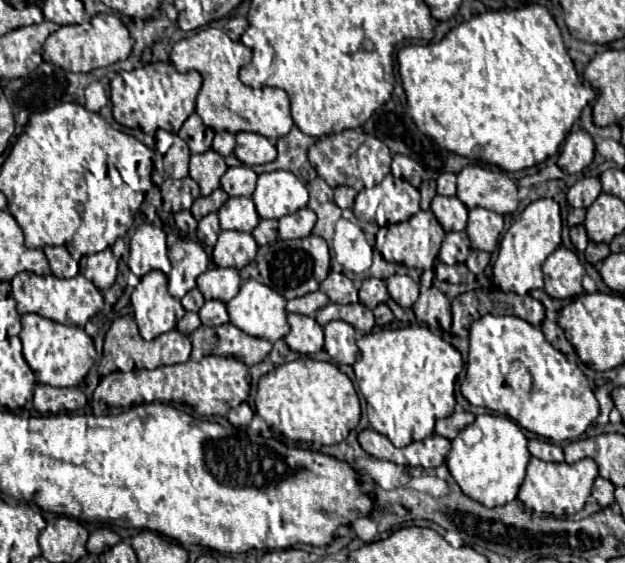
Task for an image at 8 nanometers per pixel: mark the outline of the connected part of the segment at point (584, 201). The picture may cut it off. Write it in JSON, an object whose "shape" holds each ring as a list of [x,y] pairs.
{"shape":[[[581,178],[577,180],[569,192],[567,192],[567,200],[573,208],[589,208],[597,196],[601,194],[601,184],[599,184],[599,178]]]}

